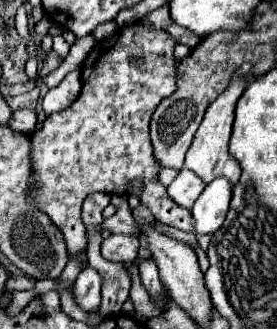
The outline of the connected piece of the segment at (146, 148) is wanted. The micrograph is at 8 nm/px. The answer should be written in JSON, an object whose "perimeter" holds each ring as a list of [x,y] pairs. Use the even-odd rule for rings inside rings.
{"perimeter":[[[134,21],[130,25],[124,25],[116,29],[116,33],[104,41],[98,41],[94,49],[88,53],[88,57],[82,63],[82,89],[78,99],[64,111],[50,115],[42,129],[32,133],[30,137],[30,163],[32,163],[32,183],[30,183],[30,195],[38,211],[44,211],[54,225],[64,233],[64,239],[68,243],[69,259],[86,251],[86,228],[80,217],[80,209],[86,195],[102,191],[108,195],[138,195],[140,201],[152,211],[152,215],[180,231],[194,231],[192,215],[188,209],[176,205],[170,195],[166,193],[166,187],[160,183],[160,163],[154,159],[152,143],[150,143],[150,119],[154,109],[160,105],[164,97],[170,97],[178,87],[178,59],[174,57],[176,41],[170,37],[168,31],[156,29],[150,23]],[[138,57],[142,63],[132,65],[130,59]],[[134,181],[140,181],[142,187],[134,189]]]}

